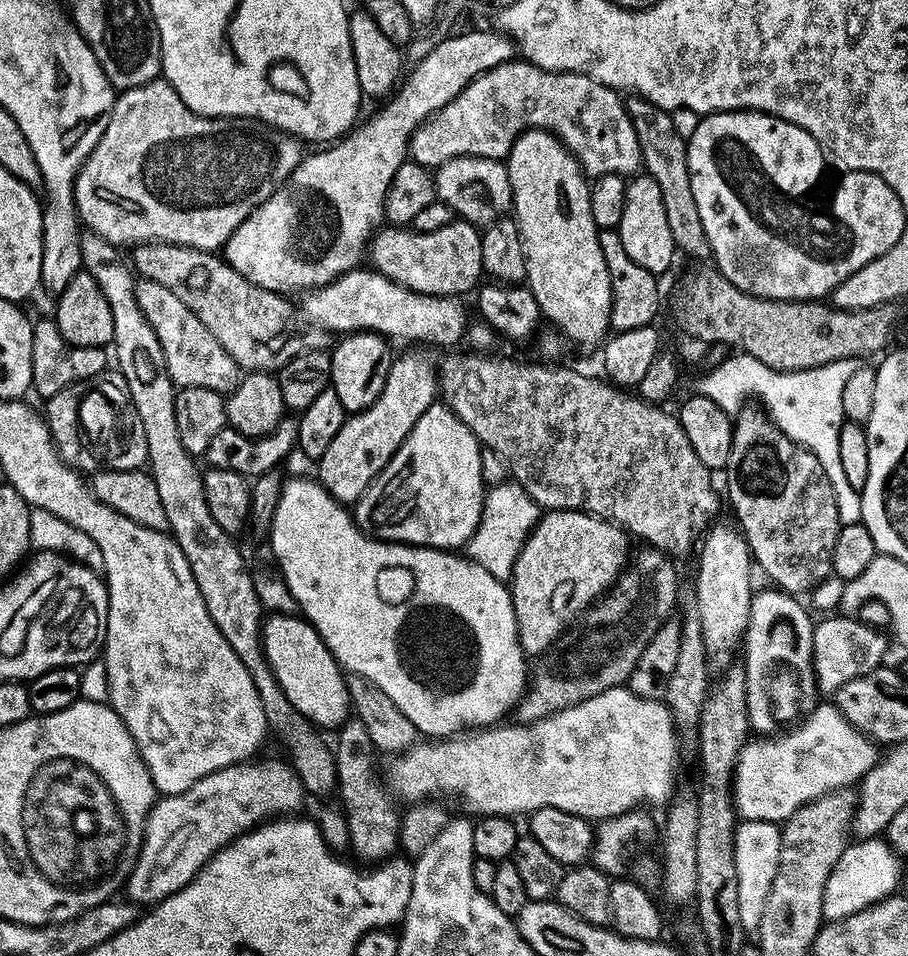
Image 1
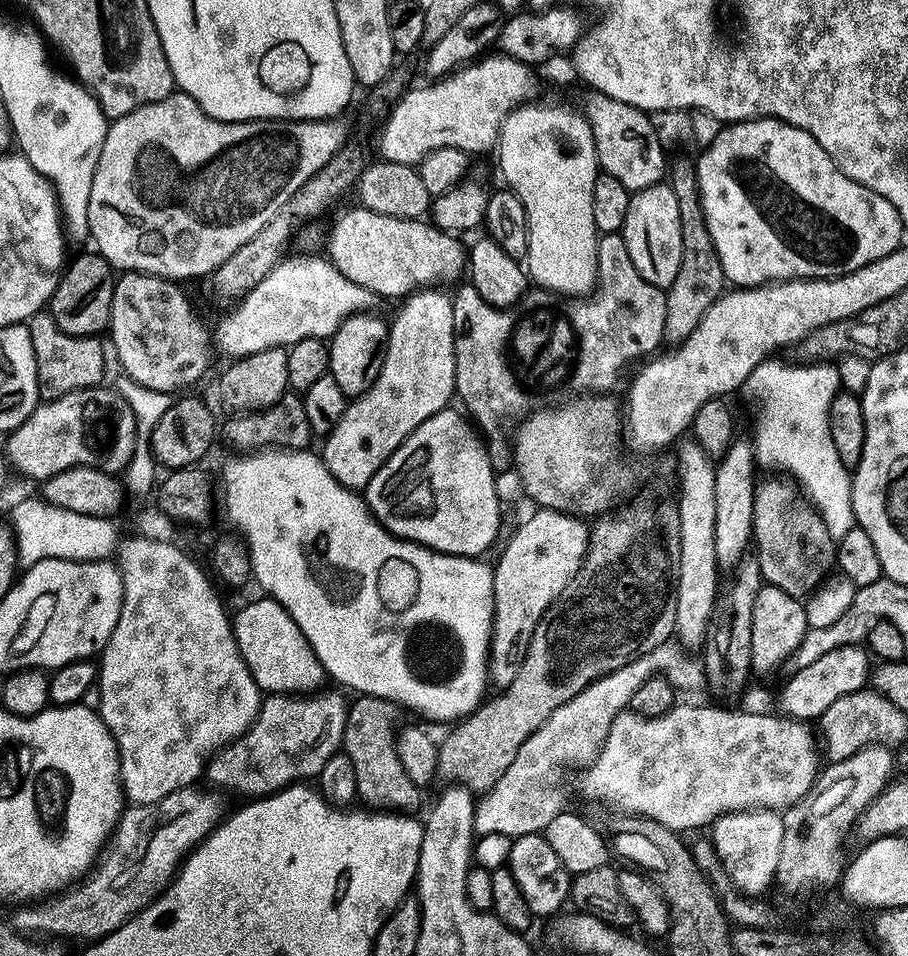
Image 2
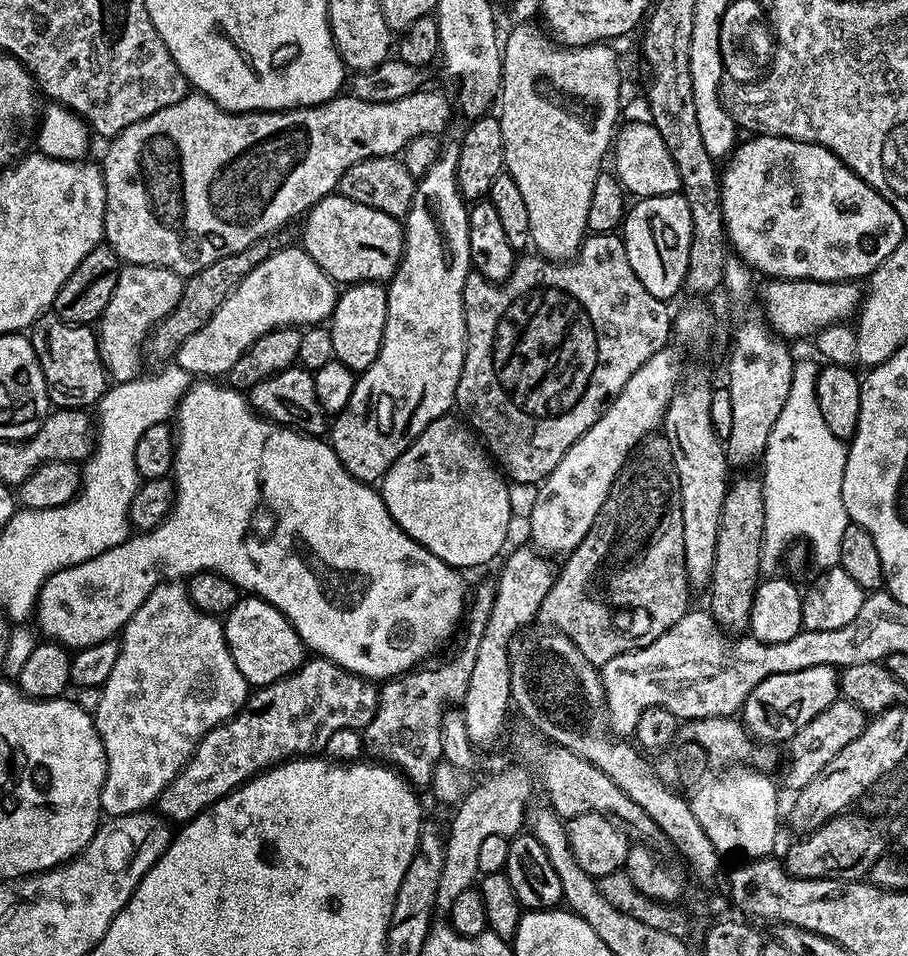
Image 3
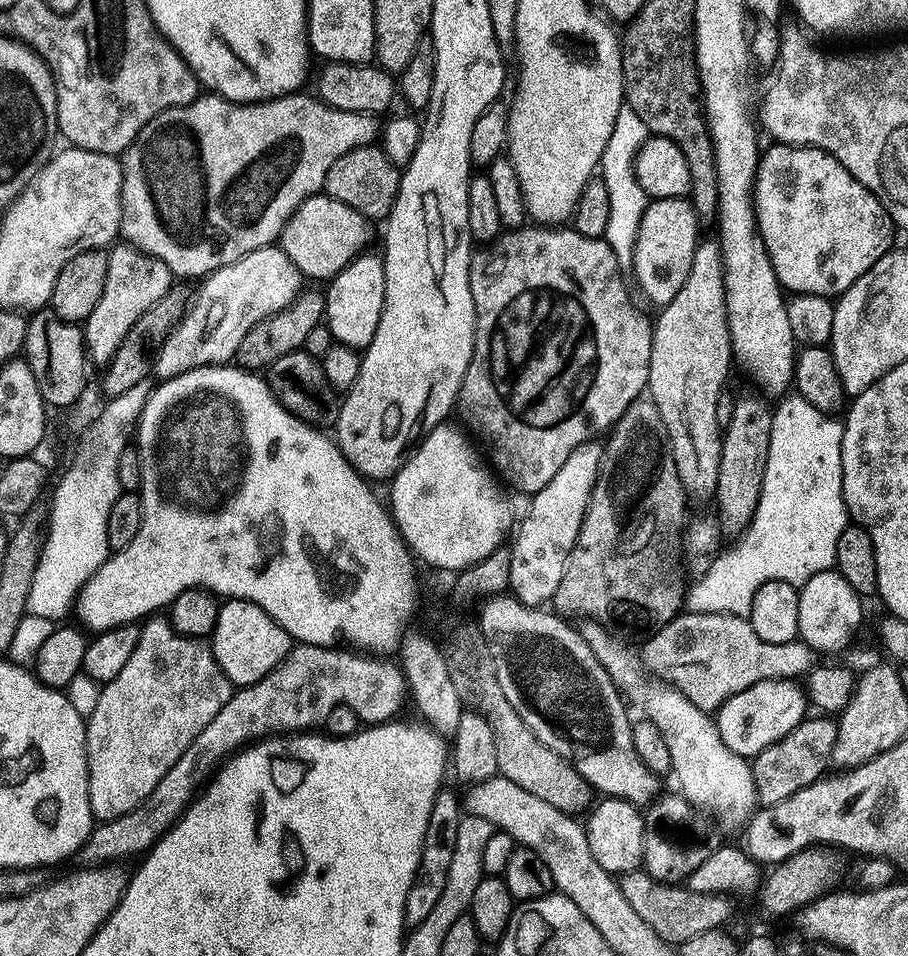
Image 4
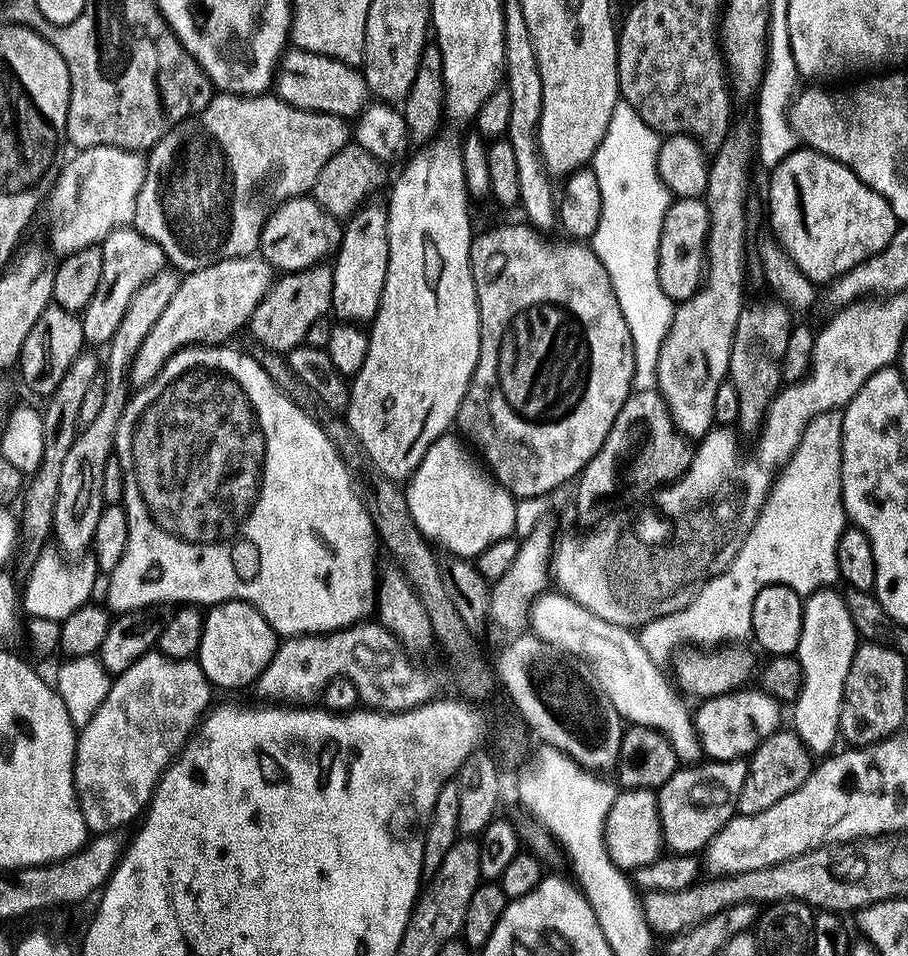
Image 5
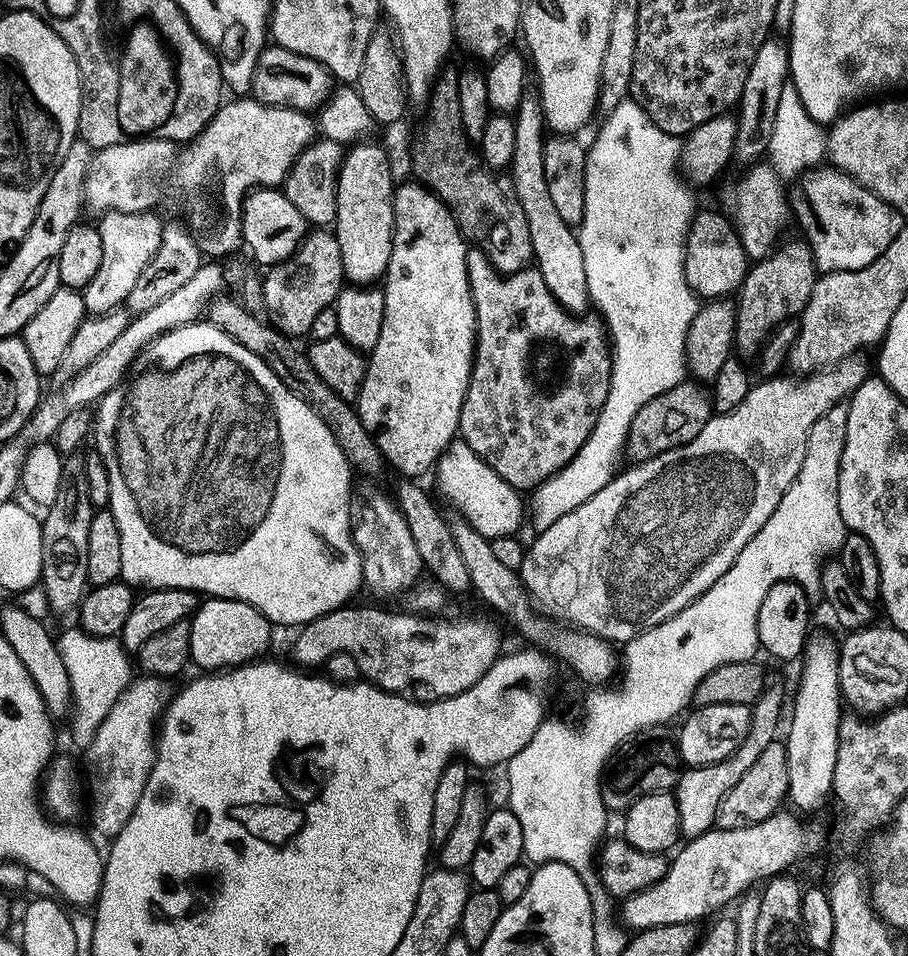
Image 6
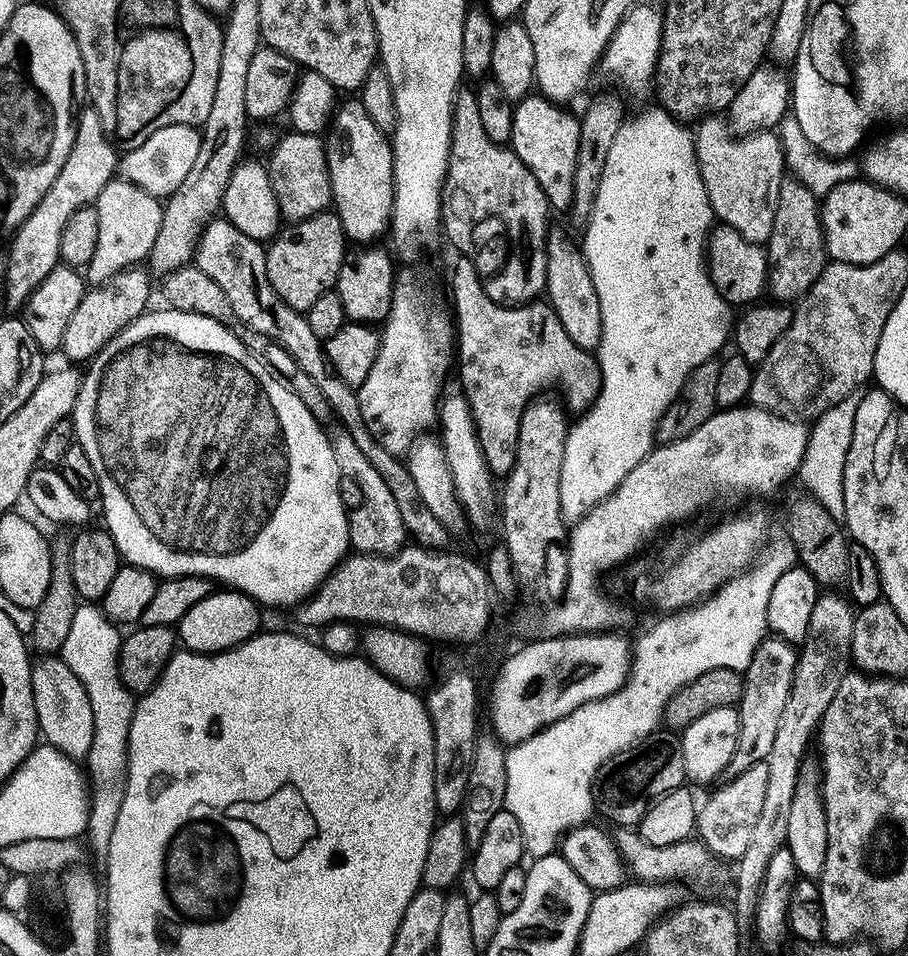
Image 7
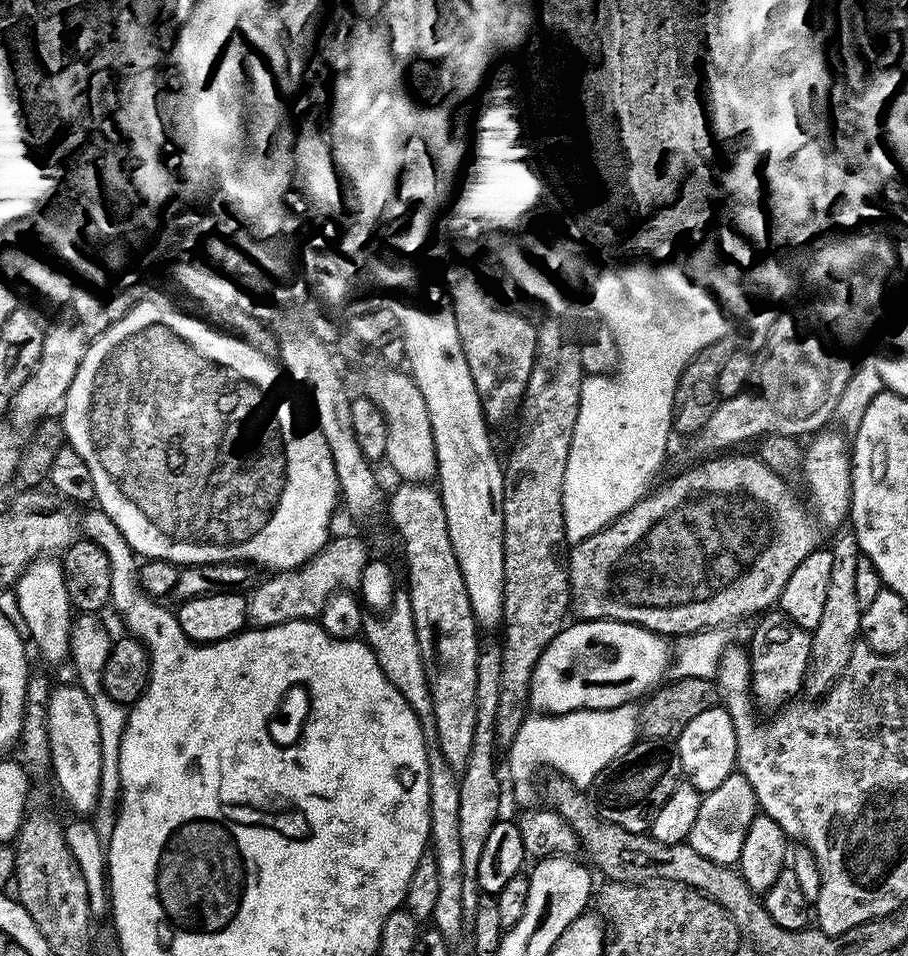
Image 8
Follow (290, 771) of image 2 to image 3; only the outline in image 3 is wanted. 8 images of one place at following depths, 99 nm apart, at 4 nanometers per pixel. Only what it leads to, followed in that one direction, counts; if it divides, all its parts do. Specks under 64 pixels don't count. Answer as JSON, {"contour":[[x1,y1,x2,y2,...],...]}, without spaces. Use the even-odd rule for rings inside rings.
{"contour":[[305,659,304,665,297,672,291,672,289,676,273,684,257,687,231,720,219,724,204,735,202,742,198,742,191,760,188,760,184,769,161,794,158,801,159,815,169,822,193,820,201,812,209,811,223,796,229,796,261,772,275,768,286,760,323,753,326,742,330,742,330,734,347,728,363,730,374,718,379,698,380,693,373,681,365,680,363,676,355,676,345,668,339,668,333,660]]}

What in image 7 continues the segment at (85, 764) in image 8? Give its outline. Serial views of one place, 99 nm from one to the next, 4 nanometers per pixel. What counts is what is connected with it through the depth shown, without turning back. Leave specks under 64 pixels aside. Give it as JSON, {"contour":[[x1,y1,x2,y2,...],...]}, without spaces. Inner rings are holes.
{"contour":[[41,655,32,665,32,693,39,735,72,760,83,761,94,738,94,710,90,710,90,698,86,698,86,690,82,682,78,682,78,674,74,674,59,655]]}

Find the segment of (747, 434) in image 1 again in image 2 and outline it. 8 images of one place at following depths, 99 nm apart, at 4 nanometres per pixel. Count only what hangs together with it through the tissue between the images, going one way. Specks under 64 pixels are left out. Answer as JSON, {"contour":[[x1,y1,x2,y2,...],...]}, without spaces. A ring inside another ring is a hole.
{"contour":[[761,479,756,485,752,510,755,557,760,564,764,584,772,584,778,590,786,590,786,594,804,598,815,591,821,581,833,571,836,562,836,540,830,534,820,513,802,495,801,489,791,479,780,479,784,480]]}

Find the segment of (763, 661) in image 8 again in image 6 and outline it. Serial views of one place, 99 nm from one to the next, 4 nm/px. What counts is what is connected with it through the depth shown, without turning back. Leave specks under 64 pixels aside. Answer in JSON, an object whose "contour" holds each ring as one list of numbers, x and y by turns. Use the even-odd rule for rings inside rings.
{"contour":[[765,687,764,693,759,696,756,703,751,705,752,724,748,728,746,738,724,760,713,764,697,764,688,766,680,773,680,780,674,789,678,822,680,823,681,837,691,838,706,834,716,828,716,815,718,806,722,806,722,798,734,790,736,783,746,775,746,770,754,766,754,761,761,756,766,746,777,743,776,731,780,728,780,715,785,715,784,692,780,688]]}

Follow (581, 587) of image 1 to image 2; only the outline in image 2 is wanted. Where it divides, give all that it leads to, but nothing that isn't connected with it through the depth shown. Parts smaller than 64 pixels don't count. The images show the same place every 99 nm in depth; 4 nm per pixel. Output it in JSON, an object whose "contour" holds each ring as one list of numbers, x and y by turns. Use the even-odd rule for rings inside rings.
{"contour":[[537,507,535,511,529,520,517,526,516,533,501,550,500,561,494,564,492,573,494,614,488,674,491,683,500,690,514,682,514,674,518,674,518,666,528,653,530,638,544,611,566,590,588,549,590,528,579,515,555,512,553,508]]}

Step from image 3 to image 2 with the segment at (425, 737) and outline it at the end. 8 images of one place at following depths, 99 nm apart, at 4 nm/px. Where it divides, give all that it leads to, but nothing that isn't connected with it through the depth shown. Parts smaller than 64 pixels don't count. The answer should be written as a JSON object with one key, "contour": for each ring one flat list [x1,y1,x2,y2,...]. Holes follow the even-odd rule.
{"contour":[[359,695,349,705,341,751,353,763,357,799,363,801,365,807,414,814,418,812,417,809,422,802,423,791,410,780,397,754,396,724,400,715,402,715,400,706,390,700]]}

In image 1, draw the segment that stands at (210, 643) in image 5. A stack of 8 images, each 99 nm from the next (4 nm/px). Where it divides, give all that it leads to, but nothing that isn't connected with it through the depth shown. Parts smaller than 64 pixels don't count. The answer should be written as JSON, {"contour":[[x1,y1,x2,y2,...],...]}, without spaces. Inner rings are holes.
{"contour":[[272,614,262,625,262,639,264,657,294,710,311,720,317,729,339,729,350,716,346,676,315,626,296,614]]}

